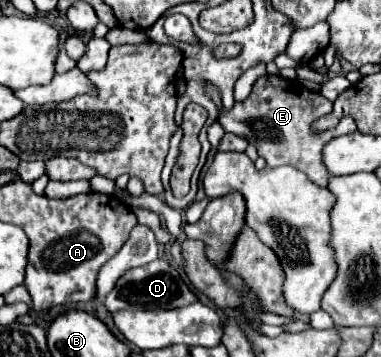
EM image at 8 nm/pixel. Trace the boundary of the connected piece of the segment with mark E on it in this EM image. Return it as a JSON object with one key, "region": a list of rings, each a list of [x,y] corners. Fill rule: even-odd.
{"region":[[[263,75],[255,81],[253,91],[245,101],[235,103],[231,109],[223,109],[223,107],[219,109],[217,123],[227,133],[239,135],[239,137],[247,139],[251,145],[255,145],[259,155],[267,161],[269,167],[293,165],[299,171],[303,171],[313,183],[325,187],[329,173],[325,171],[325,165],[321,163],[323,145],[333,137],[353,133],[357,130],[357,126],[351,117],[347,117],[331,130],[314,135],[311,125],[319,117],[329,115],[333,109],[333,103],[329,99],[325,99],[321,93],[315,93],[309,89],[305,89],[305,95],[303,95],[301,83],[297,83],[297,81],[287,81],[279,75]],[[305,95],[317,95],[317,111]]]}

